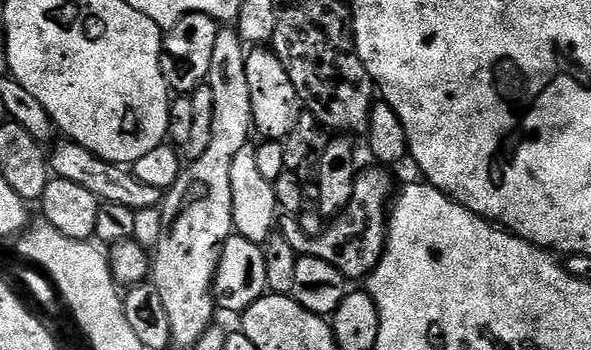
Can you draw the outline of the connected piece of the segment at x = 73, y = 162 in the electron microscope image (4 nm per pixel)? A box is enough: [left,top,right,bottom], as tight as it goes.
[49,138,164,211]

